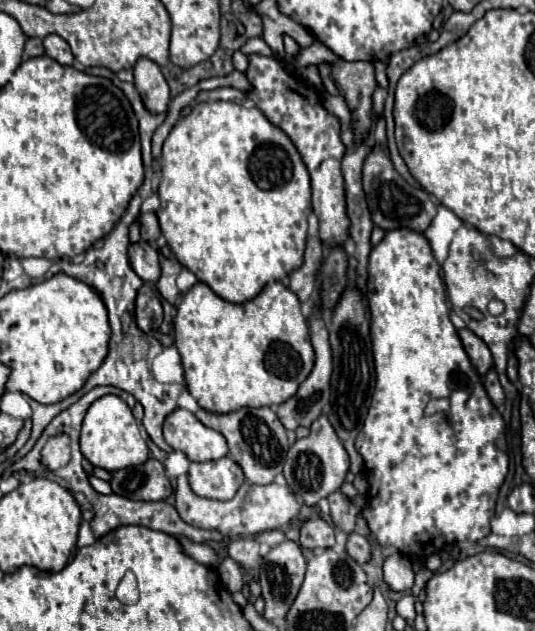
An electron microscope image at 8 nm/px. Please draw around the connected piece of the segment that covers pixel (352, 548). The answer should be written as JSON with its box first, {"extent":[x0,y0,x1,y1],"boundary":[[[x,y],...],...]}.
{"extent":[347,533,371,565],"boundary":[[[351,533],[349,537],[347,537],[347,553],[355,559],[355,561],[359,561],[361,565],[365,563],[365,561],[369,561],[369,557],[371,557],[371,545],[369,545],[369,541],[367,541],[367,537],[363,537],[363,535],[359,535],[359,533]]]}

